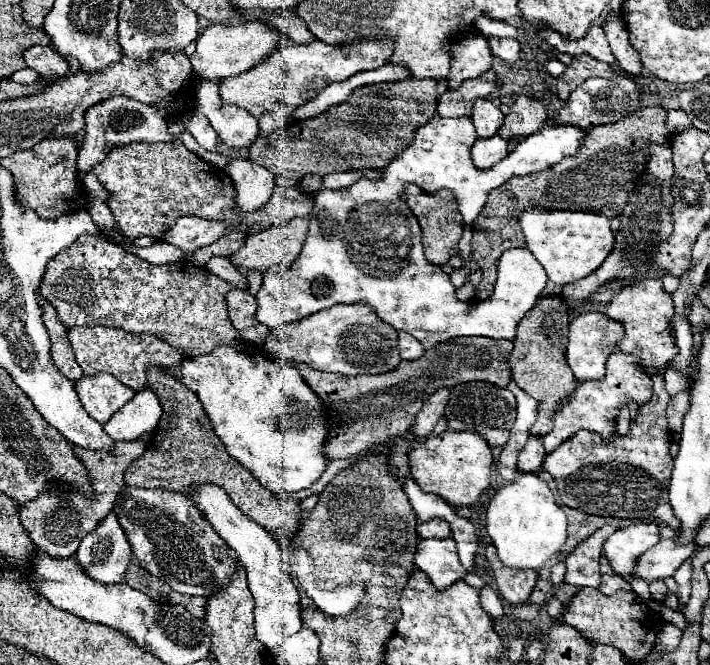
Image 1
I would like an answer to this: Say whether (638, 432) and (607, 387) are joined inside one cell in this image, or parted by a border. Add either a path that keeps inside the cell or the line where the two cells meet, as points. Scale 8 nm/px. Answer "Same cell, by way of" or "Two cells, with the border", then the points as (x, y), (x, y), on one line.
Two cells, with the border (639, 405), (643, 404), (644, 402), (649, 402), (649, 399), (652, 395), (652, 385), (649, 374)

